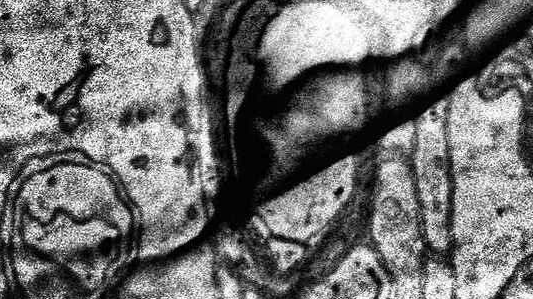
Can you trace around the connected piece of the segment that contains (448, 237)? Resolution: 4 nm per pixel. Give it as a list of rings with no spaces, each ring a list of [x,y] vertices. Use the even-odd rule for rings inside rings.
[[[448,101],[433,102],[424,107],[417,124],[417,147],[411,152],[415,188],[419,192],[419,208],[425,248],[430,255],[445,256],[453,245],[453,173],[449,167],[449,112]]]

